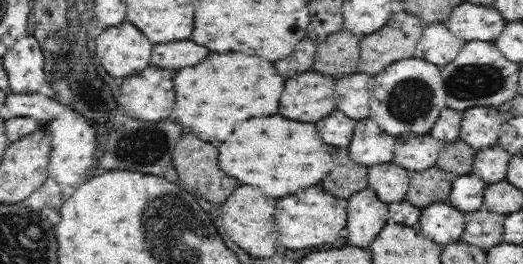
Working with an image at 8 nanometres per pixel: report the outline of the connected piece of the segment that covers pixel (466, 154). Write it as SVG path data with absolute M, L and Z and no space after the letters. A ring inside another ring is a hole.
M457 139L439 151L437 165L454 177L469 174L472 173L476 152L466 141Z

